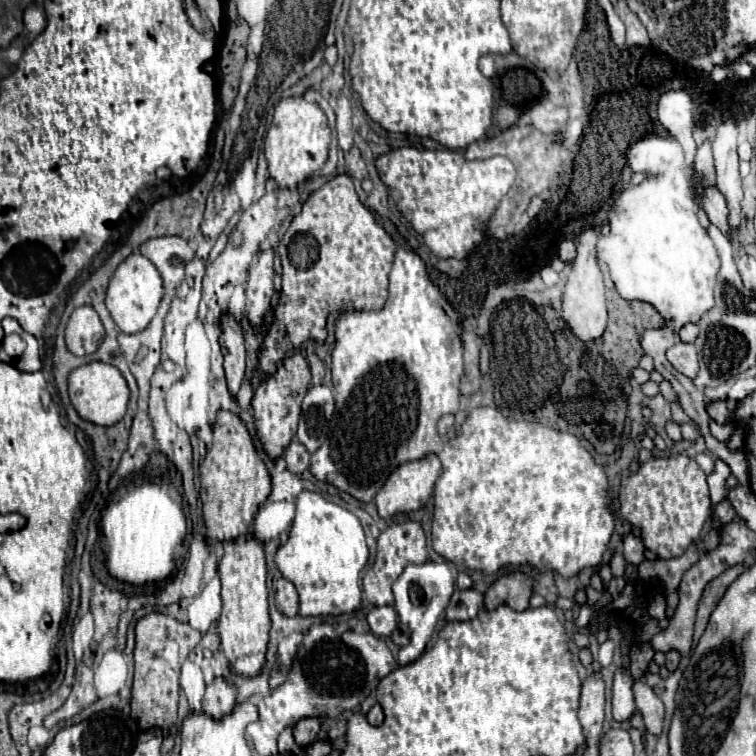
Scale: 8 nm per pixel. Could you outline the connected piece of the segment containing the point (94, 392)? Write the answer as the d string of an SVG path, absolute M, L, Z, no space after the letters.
M90 362L72 370L68 376L68 394L78 416L96 426L112 426L118 420L122 420L122 416L126 414L128 398L130 398L130 390L120 370L104 362Z

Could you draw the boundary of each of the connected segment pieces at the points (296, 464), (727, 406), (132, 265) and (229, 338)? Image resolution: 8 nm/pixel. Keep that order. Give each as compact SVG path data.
M292 440L288 444L288 448L284 450L284 458L292 474L302 474L310 466L310 452L306 452L306 448L302 448L298 440Z
M716 400L716 402L710 402L706 406L710 418L716 420L718 424L730 422L732 416L734 416L734 408L736 408L736 402L734 400Z
M132 254L116 268L114 276L110 278L110 284L106 290L106 308L108 308L114 324L122 332L134 334L150 324L150 320L156 314L162 294L164 294L162 280L160 280L160 274L154 268L154 264L148 258L144 258L142 254Z
M228 312L220 318L220 348L224 354L224 370L230 394L236 396L244 370L246 370L246 350L244 350L244 332L240 322Z

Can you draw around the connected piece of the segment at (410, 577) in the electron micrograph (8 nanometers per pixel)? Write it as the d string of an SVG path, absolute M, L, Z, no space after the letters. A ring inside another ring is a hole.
M424 562L424 564L410 564L404 568L402 576L394 582L394 608L398 612L400 622L410 626L410 642L408 646L401 647L398 653L398 664L407 665L415 661L425 651L426 645L432 637L438 616L450 602L454 592L454 578L448 564L438 562Z

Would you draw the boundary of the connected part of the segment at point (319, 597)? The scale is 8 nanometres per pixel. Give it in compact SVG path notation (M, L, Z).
M304 490L296 500L296 516L288 534L288 540L276 552L276 566L286 580L296 586L300 596L300 616L320 616L320 614L344 614L360 608L360 570L368 562L368 546L360 520L346 508L322 498L316 492Z

